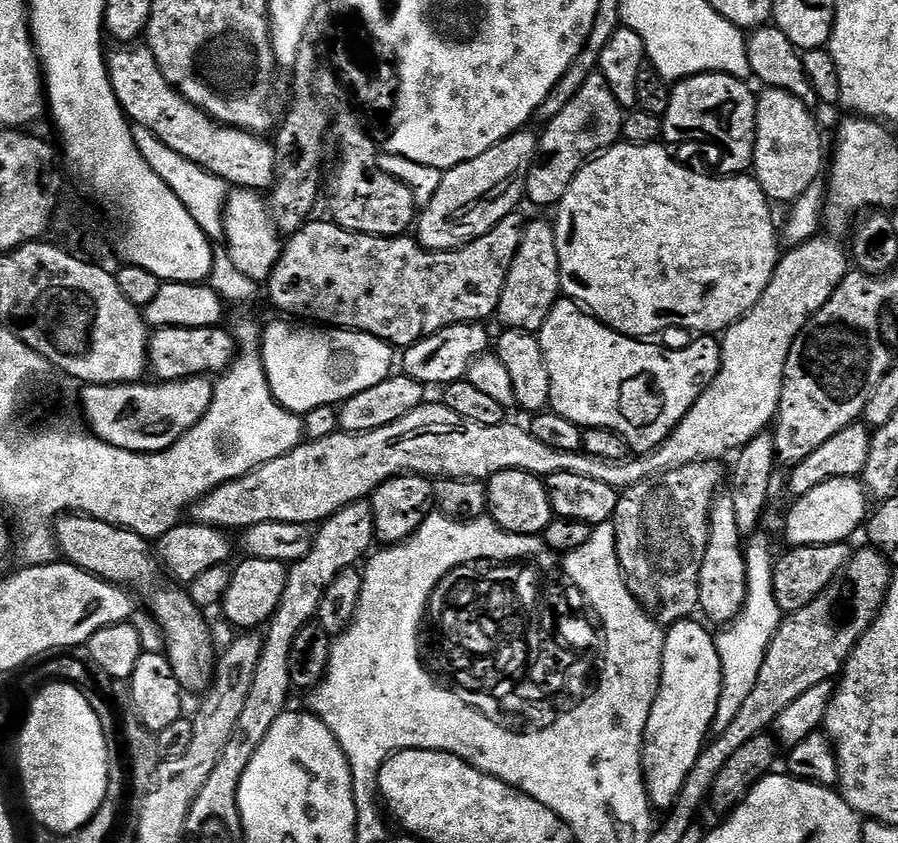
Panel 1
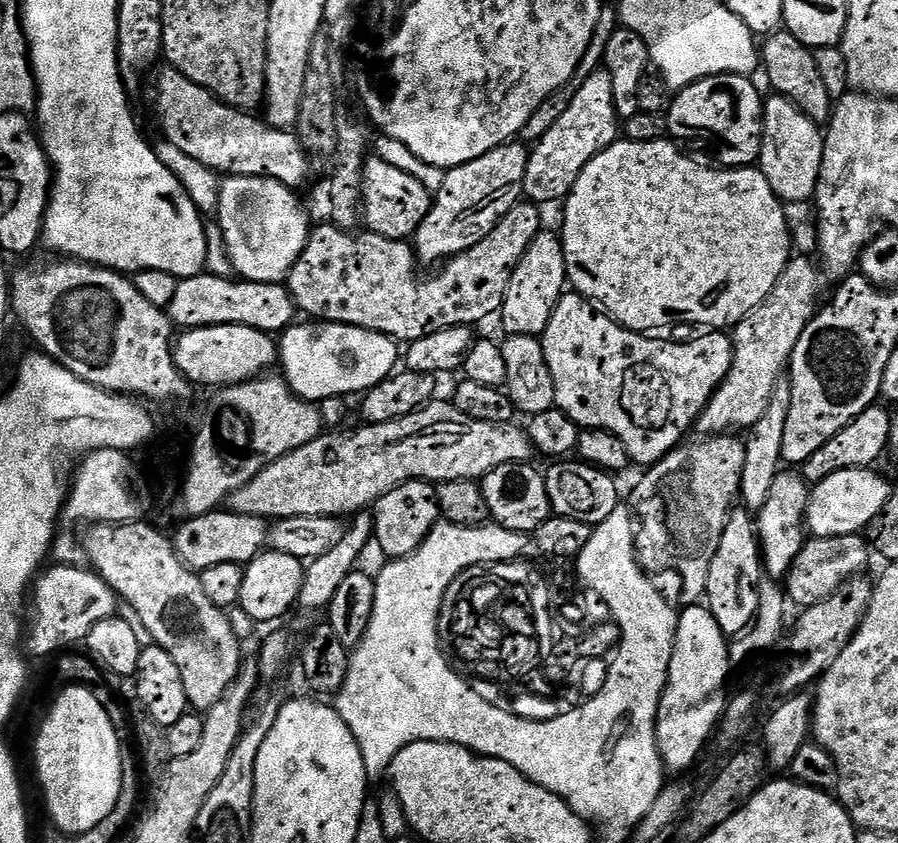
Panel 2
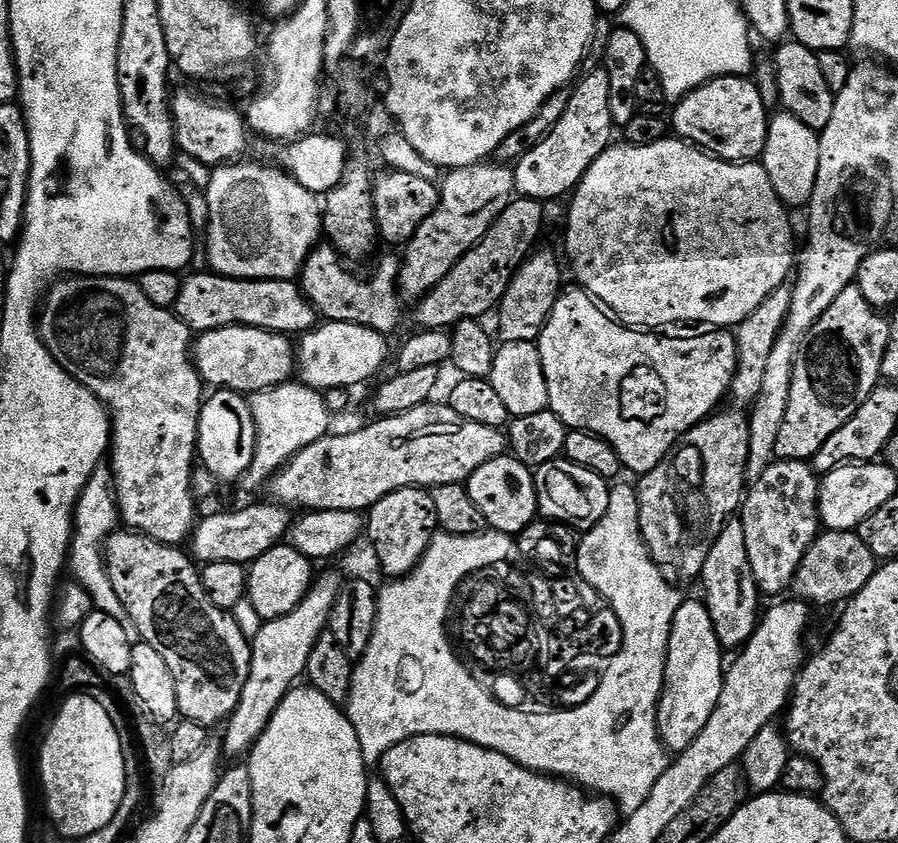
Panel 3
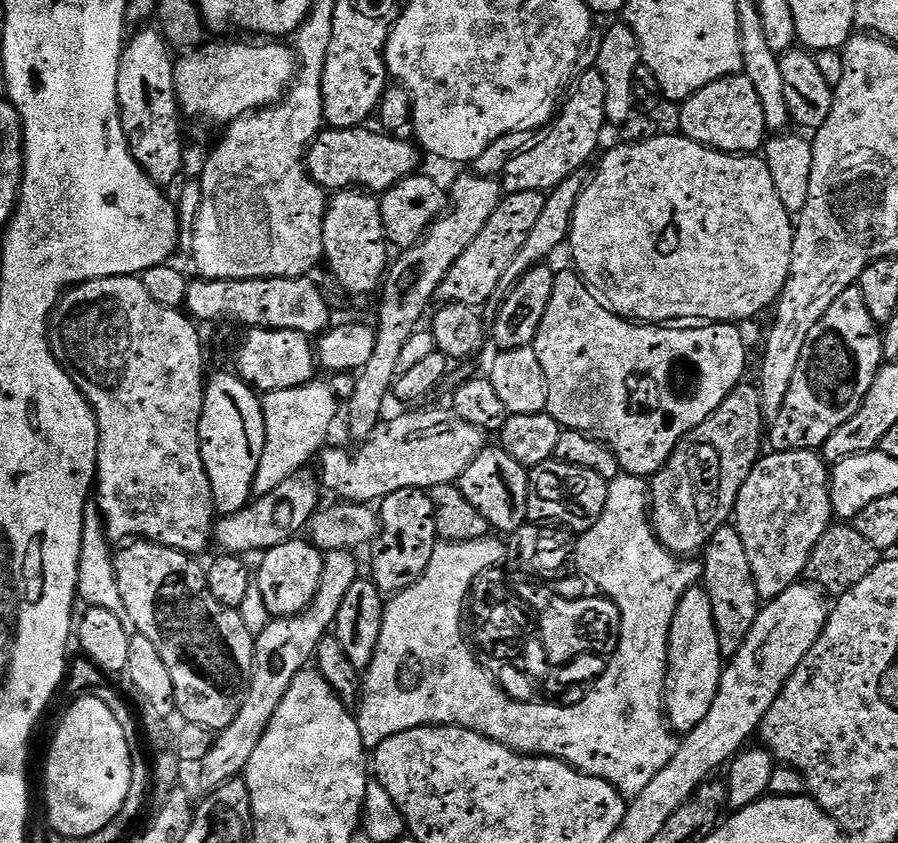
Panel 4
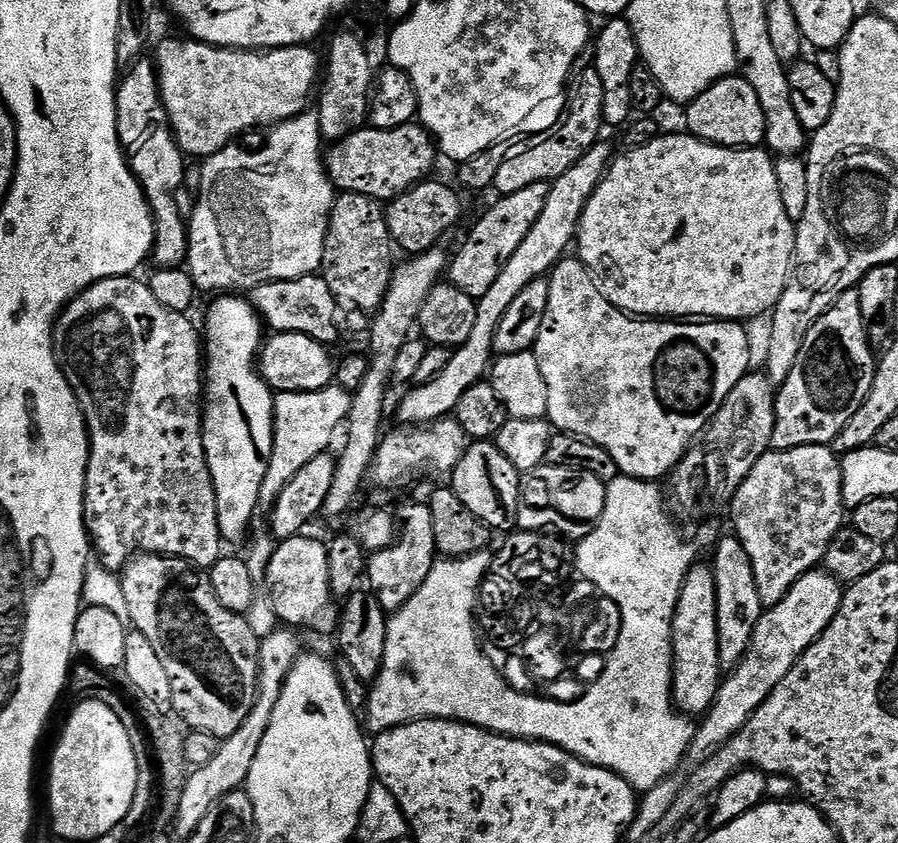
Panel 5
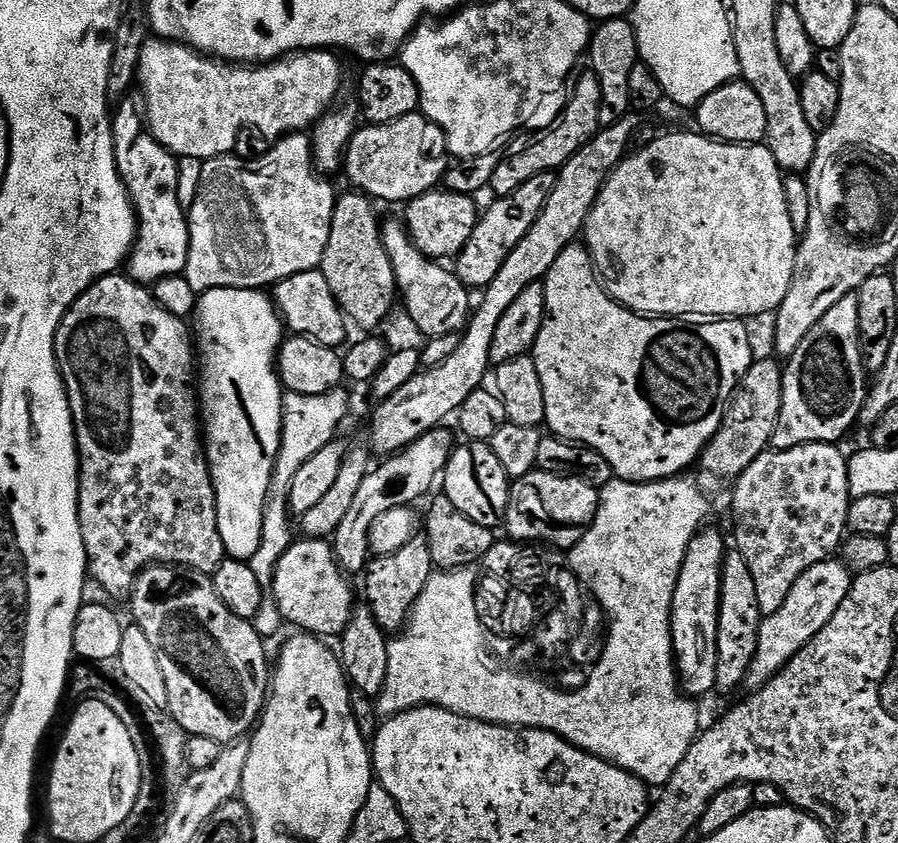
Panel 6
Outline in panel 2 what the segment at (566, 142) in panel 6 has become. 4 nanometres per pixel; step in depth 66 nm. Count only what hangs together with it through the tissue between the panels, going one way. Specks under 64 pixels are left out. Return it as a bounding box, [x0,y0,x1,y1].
[524,66,618,206]

